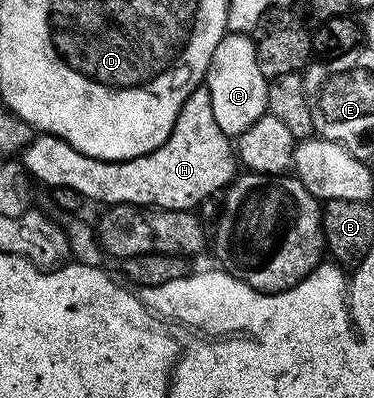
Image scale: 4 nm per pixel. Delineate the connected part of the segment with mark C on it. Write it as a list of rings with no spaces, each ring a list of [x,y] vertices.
[[[226,33],[219,45],[215,45],[203,84],[211,93],[211,110],[215,112],[215,121],[219,121],[219,129],[223,129],[225,135],[242,135],[259,121],[261,115],[266,114],[269,84],[263,69],[259,69],[256,42],[245,33]]]

